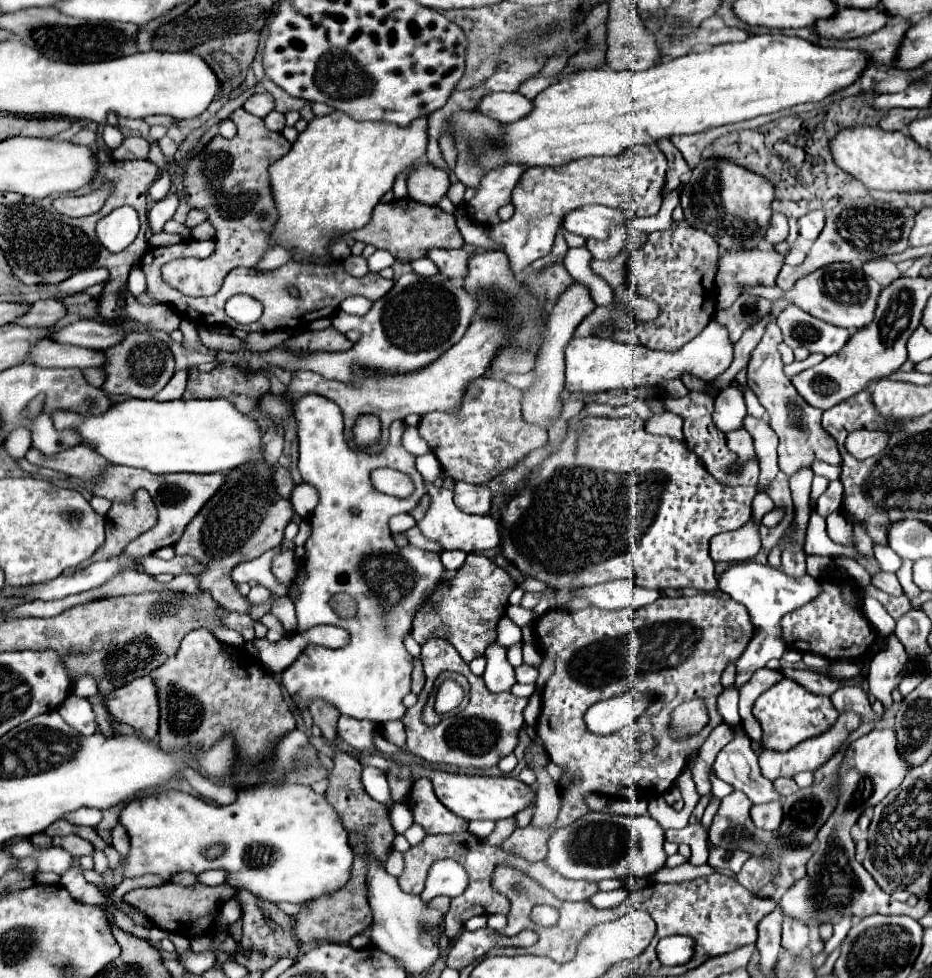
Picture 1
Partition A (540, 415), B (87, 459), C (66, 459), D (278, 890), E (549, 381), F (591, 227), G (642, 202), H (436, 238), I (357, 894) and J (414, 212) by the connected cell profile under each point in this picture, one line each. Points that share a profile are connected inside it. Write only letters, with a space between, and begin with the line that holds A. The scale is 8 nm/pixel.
A E
B C
D
F
G
H J
I

